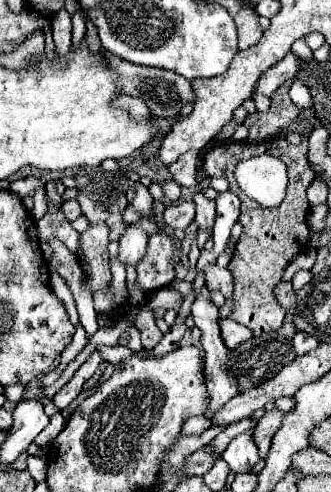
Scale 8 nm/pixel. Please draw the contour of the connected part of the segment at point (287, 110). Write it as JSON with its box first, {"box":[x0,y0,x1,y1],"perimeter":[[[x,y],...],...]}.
{"box":[243,80,299,144],"perimeter":[[[291,80],[283,82],[277,88],[277,92],[273,92],[271,108],[267,112],[253,112],[245,118],[243,124],[249,130],[249,136],[247,136],[249,142],[259,144],[275,138],[299,116],[299,108],[289,98],[289,86],[291,86]]]}

